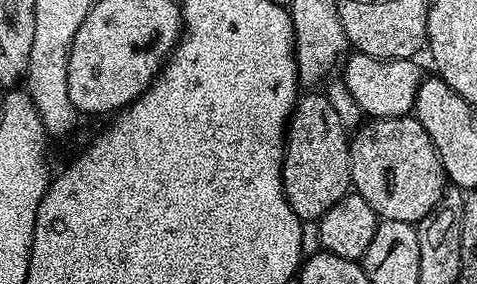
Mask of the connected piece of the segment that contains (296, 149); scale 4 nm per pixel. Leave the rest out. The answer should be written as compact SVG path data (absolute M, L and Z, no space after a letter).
M323 93L303 95L293 108L285 135L283 190L287 204L302 222L317 221L351 189L352 153L346 132L338 112Z

